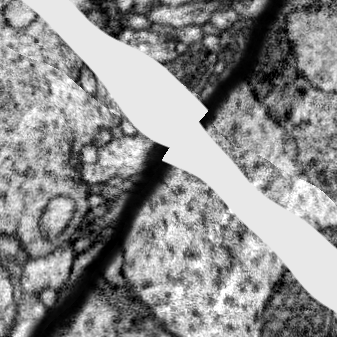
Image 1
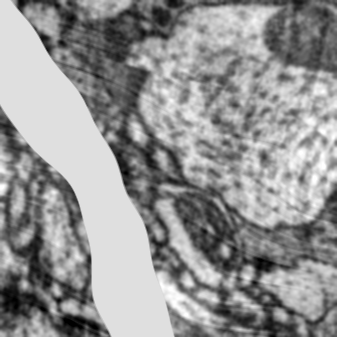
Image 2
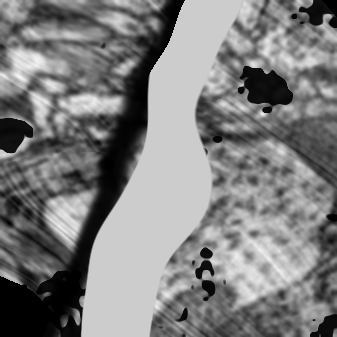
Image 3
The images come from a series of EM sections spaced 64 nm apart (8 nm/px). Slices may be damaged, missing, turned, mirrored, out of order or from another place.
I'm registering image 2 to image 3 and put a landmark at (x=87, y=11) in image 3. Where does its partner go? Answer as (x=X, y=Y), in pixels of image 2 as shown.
(x=63, y=331)

